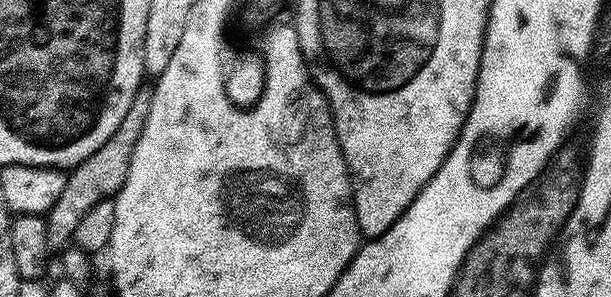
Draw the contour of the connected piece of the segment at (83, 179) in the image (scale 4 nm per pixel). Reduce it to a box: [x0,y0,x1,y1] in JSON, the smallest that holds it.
[46,87,151,251]

